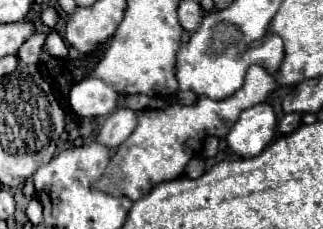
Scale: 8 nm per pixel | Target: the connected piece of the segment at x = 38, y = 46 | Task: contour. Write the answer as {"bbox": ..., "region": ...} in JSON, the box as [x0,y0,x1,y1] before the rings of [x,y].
{"bbox":[16,34,46,64],"region":[[[34,34],[34,36],[30,36],[30,38],[18,48],[18,52],[16,52],[18,62],[22,62],[22,64],[34,64],[34,62],[38,62],[40,56],[42,56],[44,38],[46,38],[44,34]]]}

